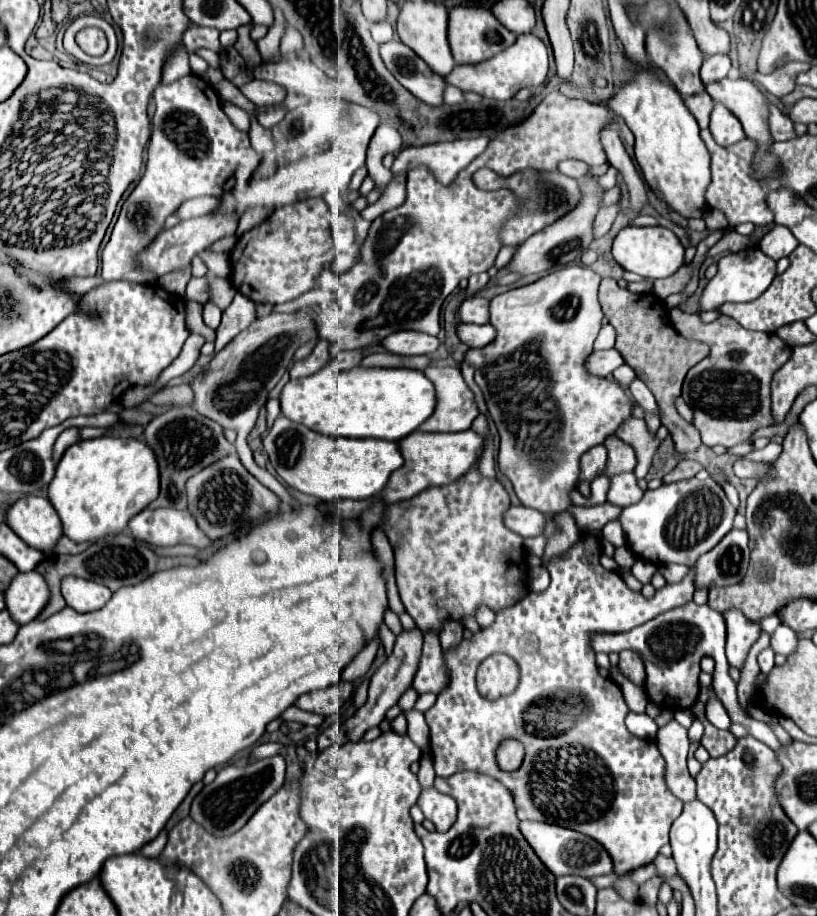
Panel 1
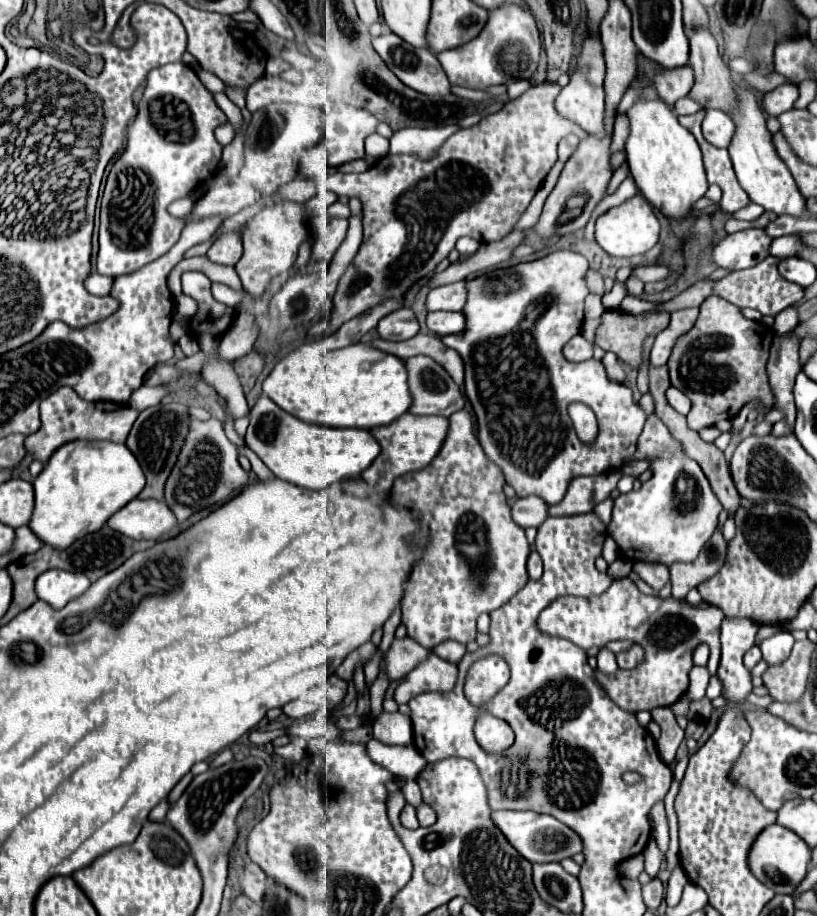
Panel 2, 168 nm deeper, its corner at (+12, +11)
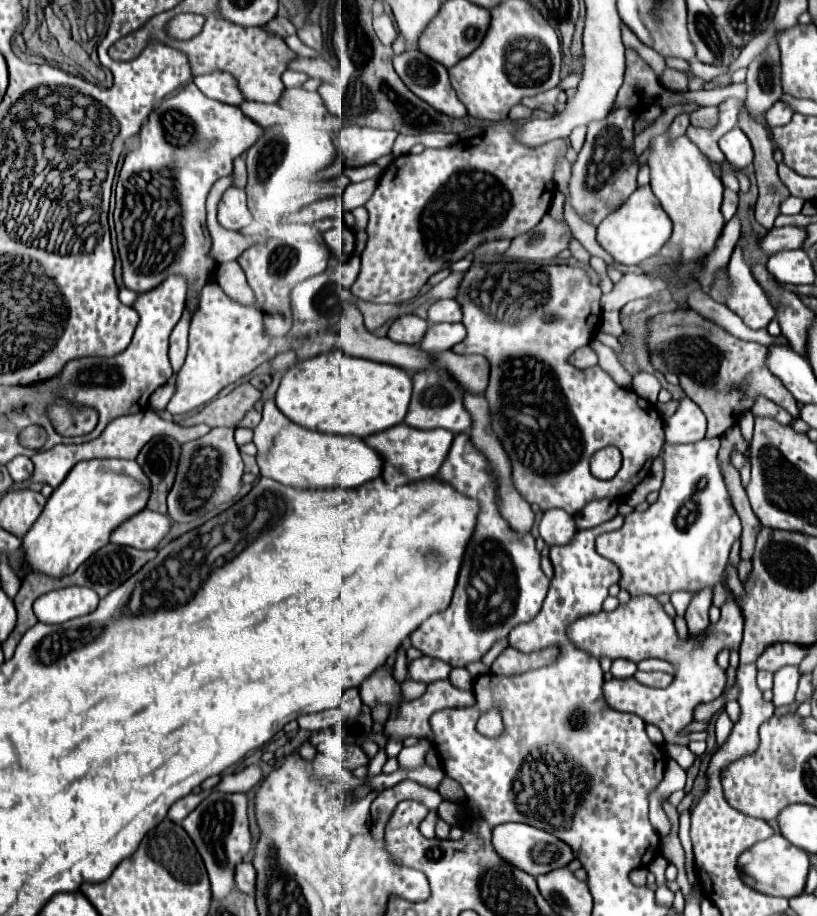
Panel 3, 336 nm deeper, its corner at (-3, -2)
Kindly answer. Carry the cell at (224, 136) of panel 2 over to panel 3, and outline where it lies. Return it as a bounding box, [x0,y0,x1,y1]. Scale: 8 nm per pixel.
[234,156,246,186]

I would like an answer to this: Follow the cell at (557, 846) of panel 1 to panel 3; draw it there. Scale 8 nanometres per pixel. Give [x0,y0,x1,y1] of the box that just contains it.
[492,824,576,876]

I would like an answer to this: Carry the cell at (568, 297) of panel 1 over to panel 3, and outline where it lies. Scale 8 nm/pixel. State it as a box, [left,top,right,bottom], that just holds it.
[452,260,664,514]

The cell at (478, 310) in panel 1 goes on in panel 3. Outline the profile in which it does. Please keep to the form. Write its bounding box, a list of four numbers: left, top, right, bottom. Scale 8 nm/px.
[428,300,462,324]

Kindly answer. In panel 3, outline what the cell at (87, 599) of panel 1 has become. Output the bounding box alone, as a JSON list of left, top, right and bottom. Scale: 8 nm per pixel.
[34,586,100,624]

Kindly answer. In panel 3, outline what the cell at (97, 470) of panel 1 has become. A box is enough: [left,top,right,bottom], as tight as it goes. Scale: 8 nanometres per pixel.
[22,459,150,576]

